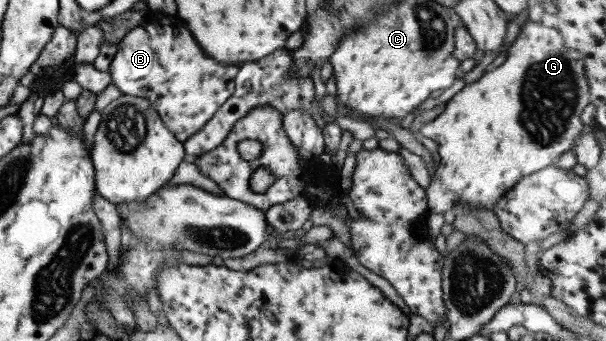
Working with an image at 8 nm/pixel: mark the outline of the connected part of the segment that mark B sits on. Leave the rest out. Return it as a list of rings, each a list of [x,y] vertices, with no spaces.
[[[169,16],[151,22],[141,21],[141,24],[128,30],[116,45],[116,52],[106,70],[110,76],[110,84],[122,95],[137,96],[150,102],[151,109],[159,115],[161,123],[181,143],[193,134],[197,134],[205,126],[205,122],[208,122],[217,112],[219,106],[231,96],[237,71],[236,66],[220,65],[215,59],[207,56],[185,25],[169,20]]]

